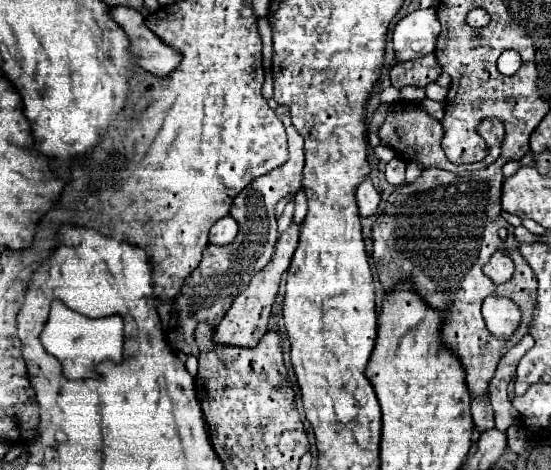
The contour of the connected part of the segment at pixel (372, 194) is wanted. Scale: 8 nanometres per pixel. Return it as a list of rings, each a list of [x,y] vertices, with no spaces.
[[[365,179],[359,189],[357,189],[357,205],[359,205],[359,213],[361,217],[371,217],[371,215],[377,215],[377,209],[379,209],[379,193],[377,189],[373,187],[373,183],[369,179]]]

